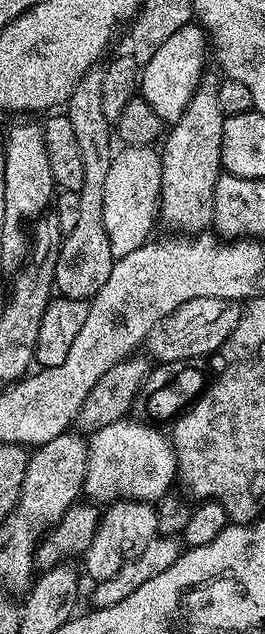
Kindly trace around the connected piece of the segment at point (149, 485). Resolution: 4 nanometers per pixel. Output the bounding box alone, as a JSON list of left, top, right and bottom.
[84,417,177,504]

